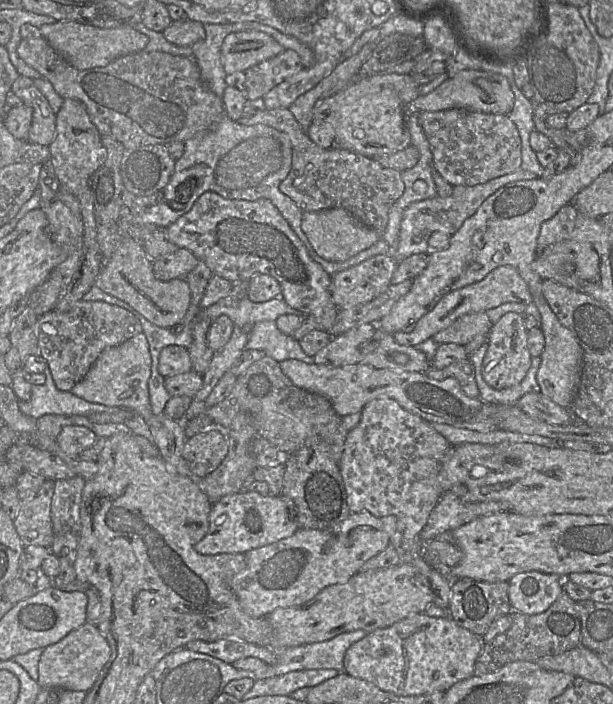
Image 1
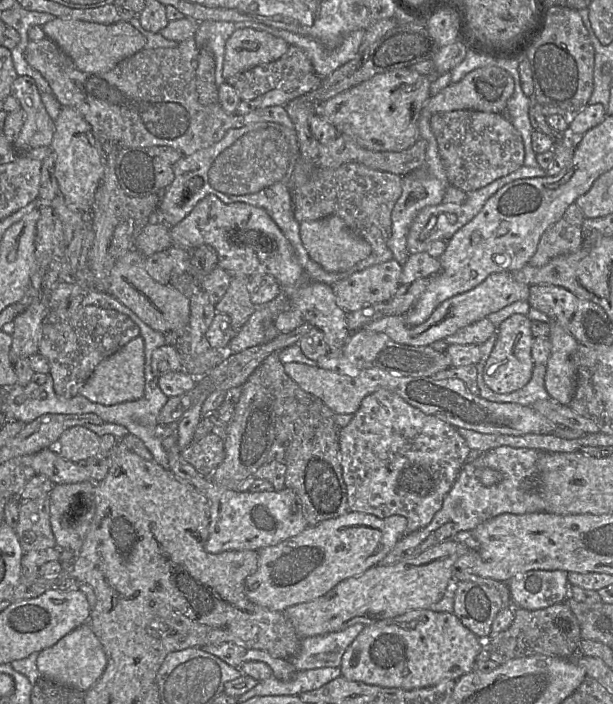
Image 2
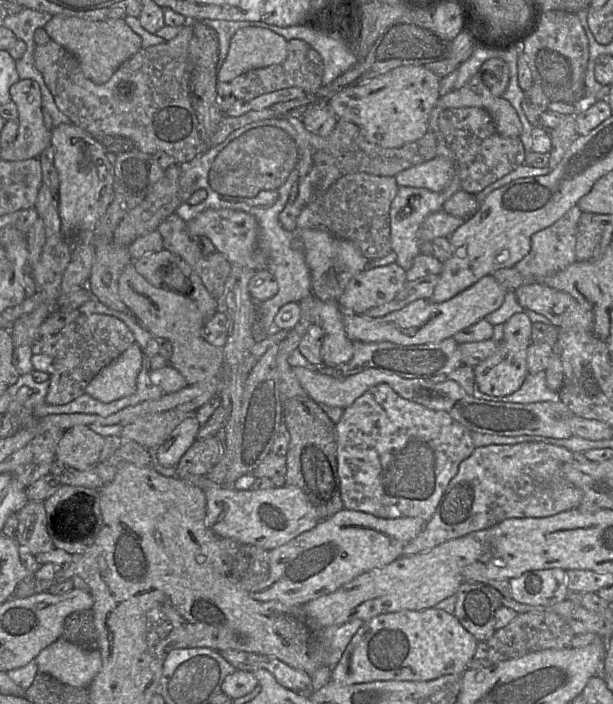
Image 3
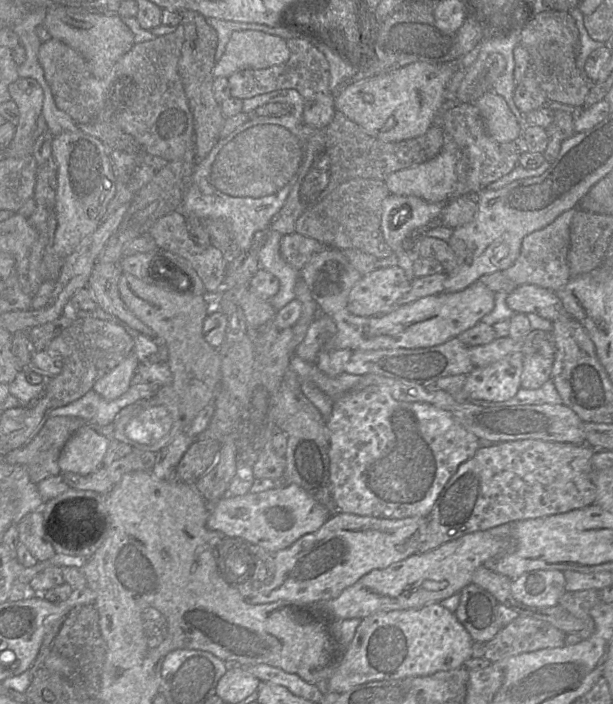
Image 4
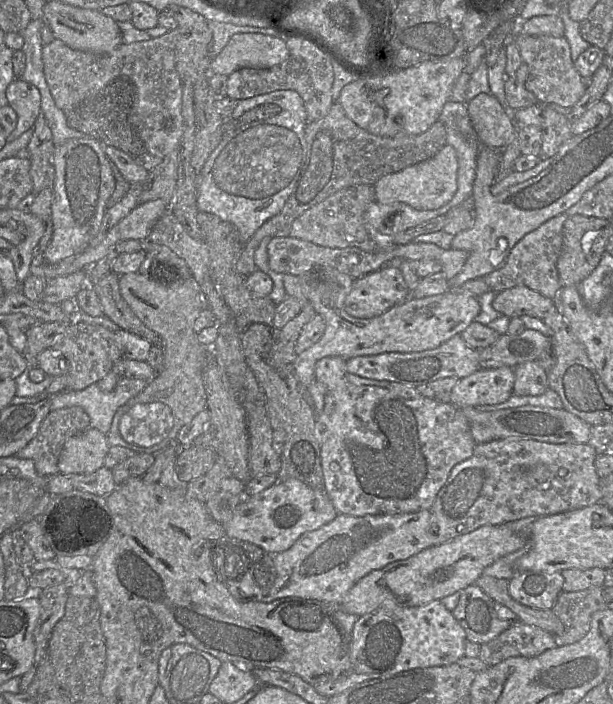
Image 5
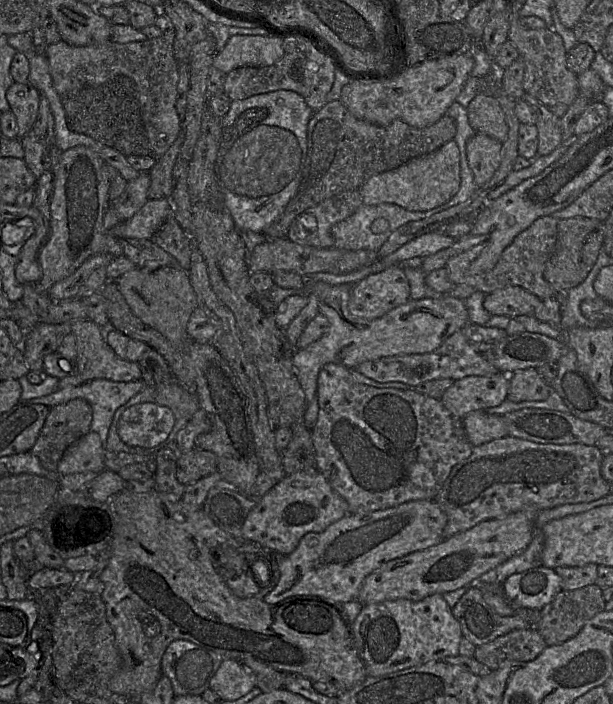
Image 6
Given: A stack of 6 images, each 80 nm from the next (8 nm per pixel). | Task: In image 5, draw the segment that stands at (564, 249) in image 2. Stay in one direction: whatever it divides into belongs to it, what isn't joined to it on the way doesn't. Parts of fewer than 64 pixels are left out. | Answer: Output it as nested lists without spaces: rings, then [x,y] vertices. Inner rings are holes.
[[[566,213],[555,216],[519,240],[510,251],[504,266],[483,277],[490,290],[498,293],[515,286],[526,286],[547,298],[556,300],[563,288],[559,281],[557,261],[563,246],[563,225],[568,217]]]

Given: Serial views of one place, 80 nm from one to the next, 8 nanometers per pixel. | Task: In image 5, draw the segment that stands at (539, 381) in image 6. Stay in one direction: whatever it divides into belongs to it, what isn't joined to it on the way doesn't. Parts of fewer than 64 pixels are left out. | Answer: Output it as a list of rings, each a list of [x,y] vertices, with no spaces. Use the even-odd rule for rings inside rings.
[[[527,361],[514,368],[513,394],[518,396],[539,396],[546,392],[548,373],[537,361]]]

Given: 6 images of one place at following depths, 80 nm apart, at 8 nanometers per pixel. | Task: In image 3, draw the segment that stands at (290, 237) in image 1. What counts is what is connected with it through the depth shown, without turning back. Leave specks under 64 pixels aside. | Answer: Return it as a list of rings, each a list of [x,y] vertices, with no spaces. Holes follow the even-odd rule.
[[[207,209],[187,221],[187,230],[191,237],[209,238],[216,251],[223,254],[232,265],[254,271],[266,269],[266,258],[258,249],[259,227],[256,219],[248,213],[232,209]],[[316,298],[312,307],[312,322],[324,332],[322,363],[336,367],[348,362],[354,353],[353,342],[346,334],[343,309],[338,302],[322,301]]]

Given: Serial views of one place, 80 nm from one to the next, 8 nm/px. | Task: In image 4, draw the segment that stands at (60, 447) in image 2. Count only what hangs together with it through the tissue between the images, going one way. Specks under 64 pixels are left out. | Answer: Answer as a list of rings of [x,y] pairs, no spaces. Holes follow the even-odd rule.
[[[89,424],[84,425],[66,442],[60,453],[58,465],[61,473],[87,475],[96,471],[103,466],[109,441]]]

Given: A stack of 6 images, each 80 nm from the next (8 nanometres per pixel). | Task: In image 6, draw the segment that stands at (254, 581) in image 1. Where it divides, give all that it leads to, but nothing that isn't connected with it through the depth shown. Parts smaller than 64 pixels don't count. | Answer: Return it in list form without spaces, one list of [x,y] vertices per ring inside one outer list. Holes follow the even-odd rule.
[[[415,500],[369,513],[347,514],[322,532],[306,533],[292,553],[276,555],[280,579],[264,600],[268,604],[276,604],[287,597],[308,595],[334,603],[358,601],[362,583],[369,574],[393,559],[439,543],[444,539],[443,530],[446,523],[447,516],[435,500]]]

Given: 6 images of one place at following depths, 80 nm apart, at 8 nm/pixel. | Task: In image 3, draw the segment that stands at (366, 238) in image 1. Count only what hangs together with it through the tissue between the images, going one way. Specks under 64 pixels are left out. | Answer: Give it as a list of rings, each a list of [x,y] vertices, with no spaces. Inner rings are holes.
[[[301,228],[297,235],[304,244],[306,263],[311,274],[312,294],[319,300],[338,302],[348,282],[368,267],[368,259],[351,242],[325,230]]]

